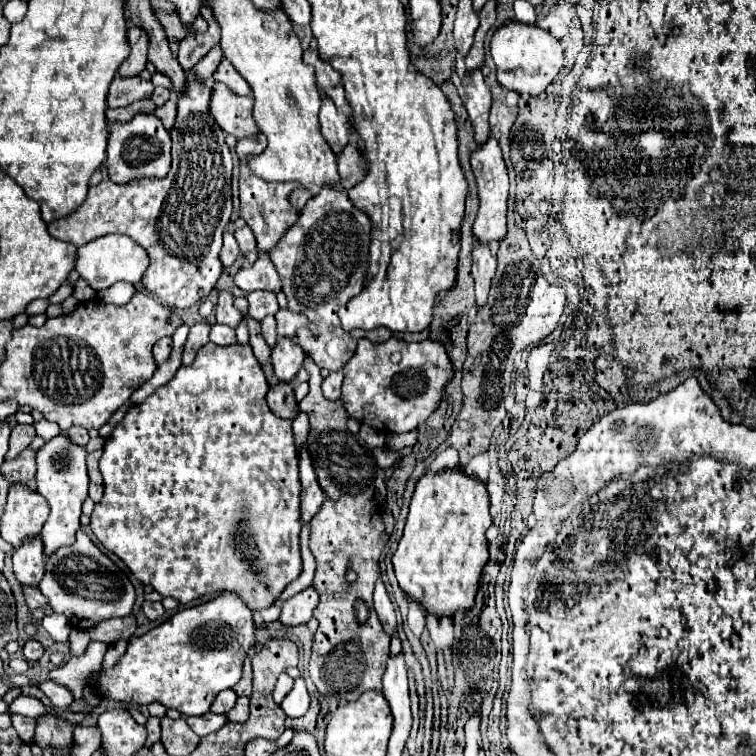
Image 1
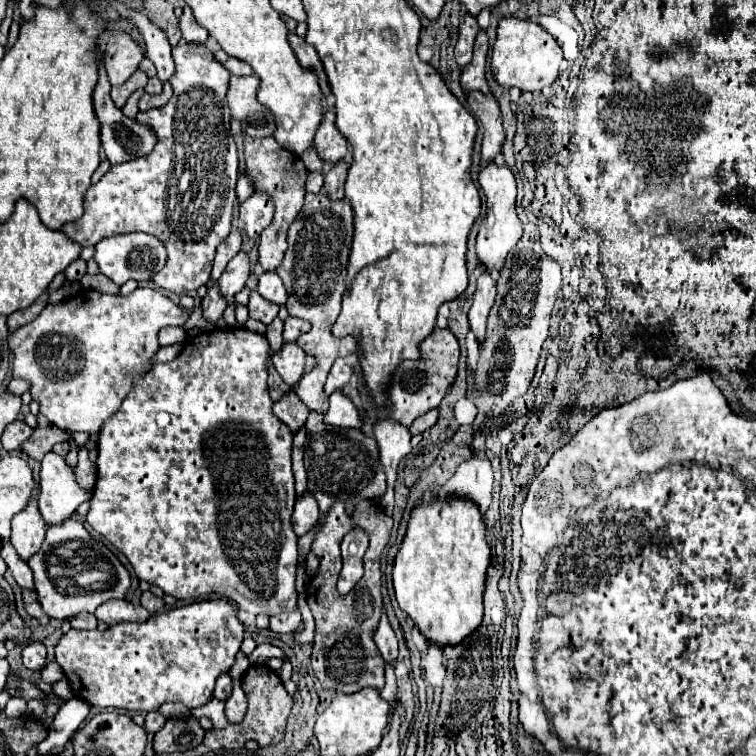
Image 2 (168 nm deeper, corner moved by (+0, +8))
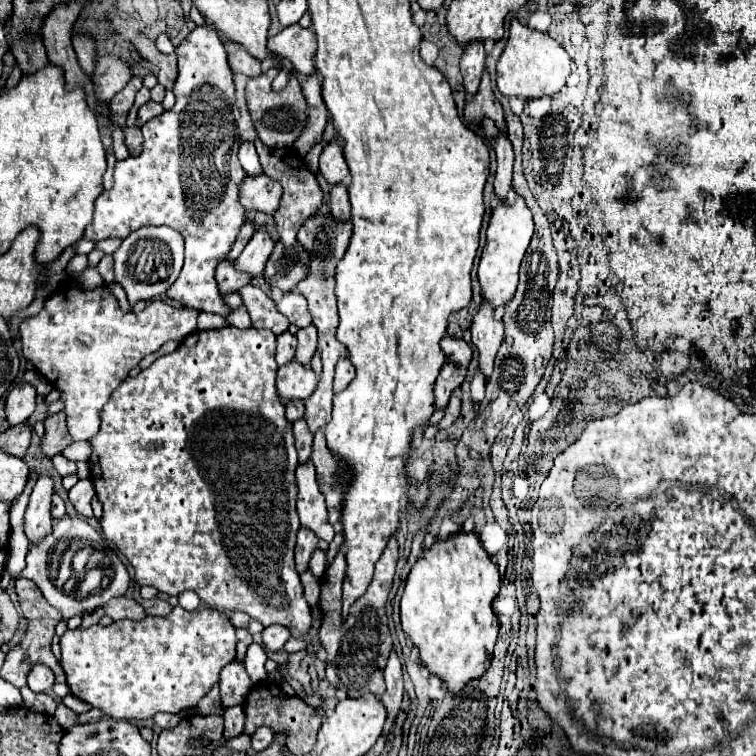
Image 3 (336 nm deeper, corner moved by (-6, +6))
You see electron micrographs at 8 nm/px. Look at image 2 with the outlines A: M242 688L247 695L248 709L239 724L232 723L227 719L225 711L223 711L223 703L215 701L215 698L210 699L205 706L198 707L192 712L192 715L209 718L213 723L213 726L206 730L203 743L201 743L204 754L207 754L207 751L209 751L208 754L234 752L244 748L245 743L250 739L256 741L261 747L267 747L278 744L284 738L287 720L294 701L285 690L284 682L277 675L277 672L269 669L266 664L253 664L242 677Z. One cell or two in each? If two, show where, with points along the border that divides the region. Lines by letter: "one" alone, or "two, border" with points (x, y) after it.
A: one

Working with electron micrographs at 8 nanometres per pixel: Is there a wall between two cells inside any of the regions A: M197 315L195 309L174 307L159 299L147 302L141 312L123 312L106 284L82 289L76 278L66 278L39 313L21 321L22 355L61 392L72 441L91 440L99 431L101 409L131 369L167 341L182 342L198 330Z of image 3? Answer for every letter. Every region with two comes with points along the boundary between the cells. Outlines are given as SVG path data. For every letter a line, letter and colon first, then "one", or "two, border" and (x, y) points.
A: one

